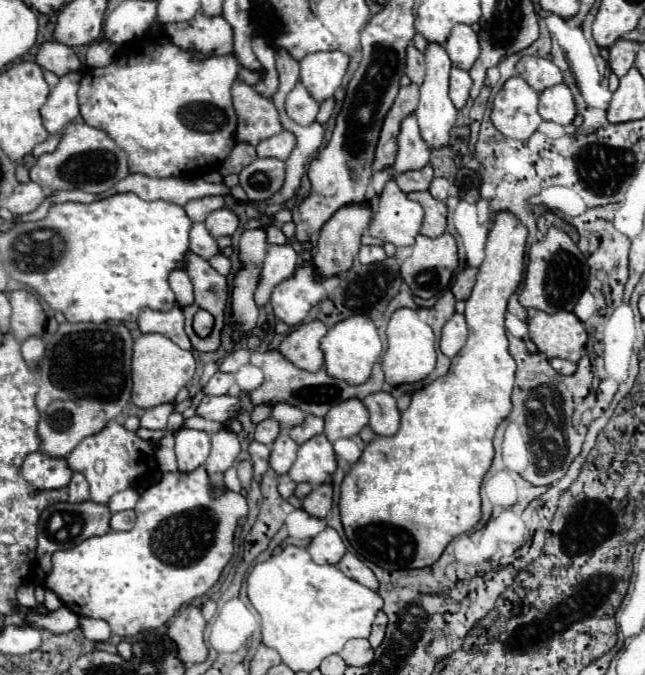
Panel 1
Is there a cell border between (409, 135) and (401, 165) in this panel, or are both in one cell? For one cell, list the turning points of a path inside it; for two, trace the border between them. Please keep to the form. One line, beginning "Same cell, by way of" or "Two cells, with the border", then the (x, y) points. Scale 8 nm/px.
Same cell, by way of (404, 140)

